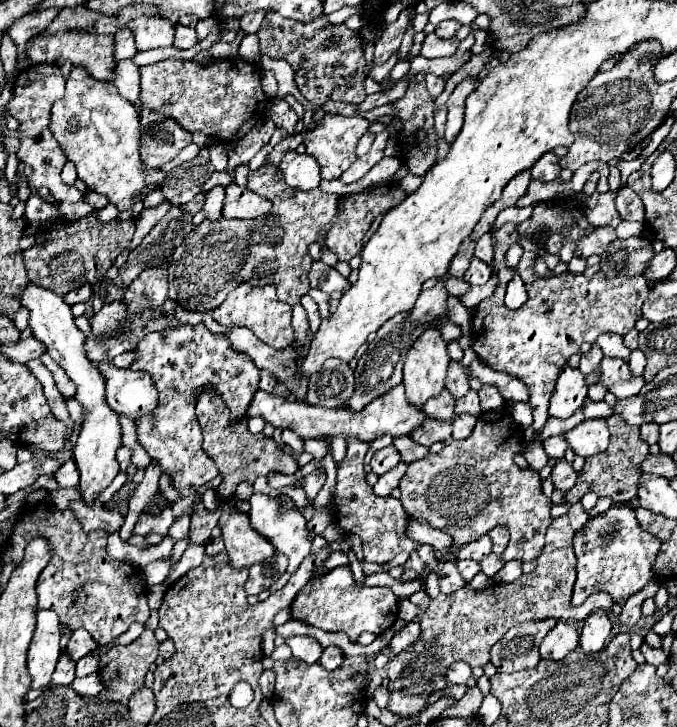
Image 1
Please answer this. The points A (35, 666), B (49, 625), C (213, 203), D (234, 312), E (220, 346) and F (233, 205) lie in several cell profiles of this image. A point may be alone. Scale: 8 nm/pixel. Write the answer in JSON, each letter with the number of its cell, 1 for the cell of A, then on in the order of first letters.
{"A":1,"B":1,"C":2,"D":3,"E":4,"F":5}

